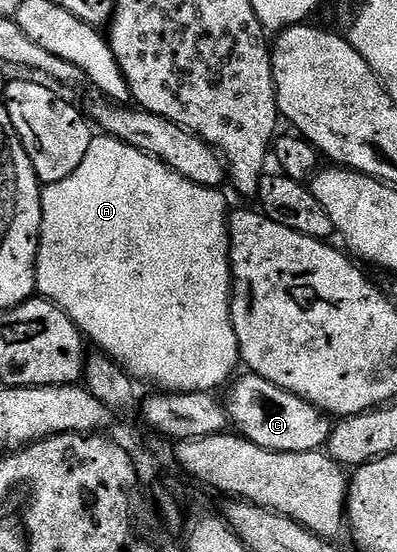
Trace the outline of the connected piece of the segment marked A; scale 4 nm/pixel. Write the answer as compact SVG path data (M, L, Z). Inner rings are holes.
M95 136L92 144L88 144L88 152L84 156L84 160L80 160L80 168L76 168L76 172L72 172L72 176L68 176L59 182L51 182L43 189L42 192L42 231L38 237L38 259L36 260L36 290L41 297L54 302L78 325L79 330L91 343L94 342L99 351L103 354L109 354L127 374L135 379L143 378L146 382L155 382L155 387L161 388L166 392L176 394L187 394L188 392L214 392L217 386L225 387L231 381L230 373L237 366L240 366L238 357L238 345L236 344L236 332L232 328L232 320L230 319L230 292L232 289L232 267L230 265L230 228L228 225L228 209L226 210L226 198L222 195L221 189L212 186L201 186L192 180L188 180L184 176L180 176L172 168L168 168L160 160L156 160L152 156L148 156L144 152L140 152L136 148L132 148L128 144L124 144L118 138L109 136Z

